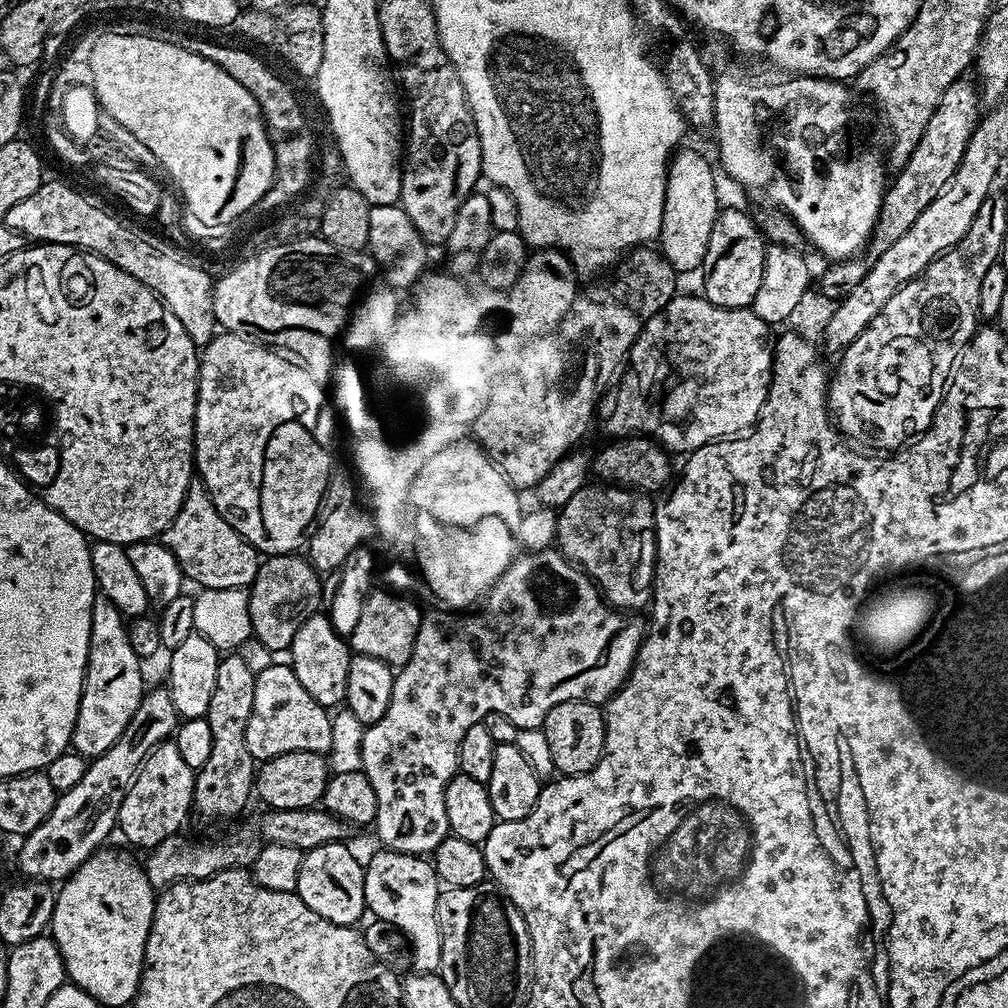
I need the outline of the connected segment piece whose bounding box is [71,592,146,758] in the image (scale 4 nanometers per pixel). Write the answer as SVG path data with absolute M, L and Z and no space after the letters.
M98 592L91 604L90 646L88 665L84 671L82 698L78 706L78 718L74 722L71 747L79 756L95 758L101 756L126 730L134 710L138 710L144 697L144 672L142 661L131 648L127 623L109 598Z

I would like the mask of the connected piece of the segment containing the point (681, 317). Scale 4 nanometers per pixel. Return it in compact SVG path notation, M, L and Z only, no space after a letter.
M700 294L673 296L663 313L663 320L660 333L649 331L641 335L632 348L629 364L615 389L617 392L612 400L612 409L604 420L605 430L612 435L609 437L627 438L633 434L651 436L659 440L669 453L691 454L715 440L747 433L760 419L772 385L774 336L768 333L770 325L751 307L714 306Z

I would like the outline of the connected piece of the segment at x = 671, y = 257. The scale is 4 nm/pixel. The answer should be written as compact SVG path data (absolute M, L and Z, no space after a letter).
M677 151L671 157L666 182L666 198L662 210L662 226L658 237L659 251L677 273L692 272L708 258L710 230L714 230L716 213L716 176L708 160L700 152Z

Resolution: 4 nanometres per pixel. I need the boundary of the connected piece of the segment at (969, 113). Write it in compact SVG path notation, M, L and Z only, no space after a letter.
M968 78L956 80L942 94L942 102L934 110L918 146L914 148L908 161L899 169L896 181L887 185L884 201L880 203L880 214L876 219L876 228L872 231L872 238L868 241L862 254L849 256L847 260L829 263L828 269L820 276L820 292L831 302L839 301L847 292L854 290L862 278L866 278L868 268L914 226L914 218L930 206L934 198L938 198L940 191L952 181L952 175L958 170L962 162L962 154L966 154L966 146L974 134L977 124L982 119L982 96L977 85Z

